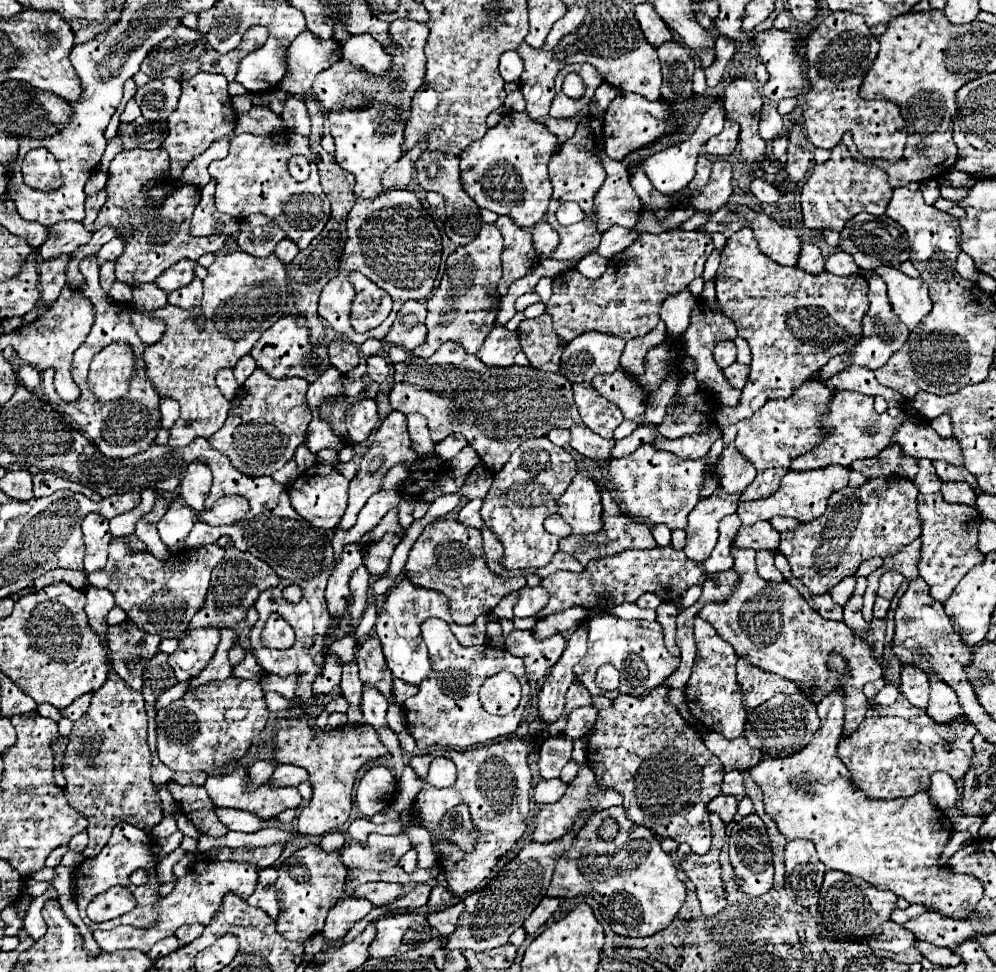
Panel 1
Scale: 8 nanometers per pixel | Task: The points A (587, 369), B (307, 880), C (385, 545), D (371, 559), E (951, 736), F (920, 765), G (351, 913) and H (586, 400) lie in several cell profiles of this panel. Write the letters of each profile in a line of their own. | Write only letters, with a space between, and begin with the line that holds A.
A
B
C D
E F
G
H

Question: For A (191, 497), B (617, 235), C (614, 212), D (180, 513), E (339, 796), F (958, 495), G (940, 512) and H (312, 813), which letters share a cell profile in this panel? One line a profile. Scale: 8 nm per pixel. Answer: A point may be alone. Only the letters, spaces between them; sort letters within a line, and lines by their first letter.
A
B
C
D
E H
F
G

